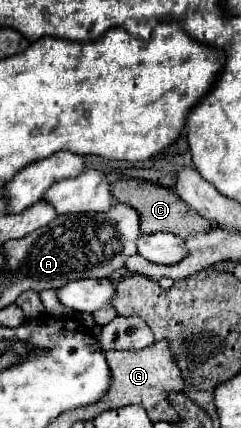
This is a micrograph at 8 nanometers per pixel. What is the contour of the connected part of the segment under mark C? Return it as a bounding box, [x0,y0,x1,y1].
[110,178,216,238]

